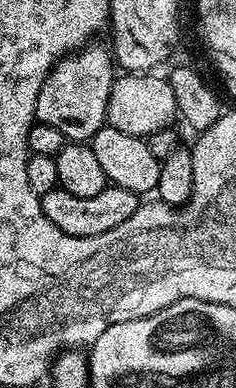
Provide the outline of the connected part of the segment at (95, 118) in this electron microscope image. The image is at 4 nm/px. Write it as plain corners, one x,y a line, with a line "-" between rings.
93,41
86,47
65,55
52,66
52,72
38,89
36,122
54,125
63,133
65,140
73,143
88,143
106,125
106,105
114,78
114,56
107,46
99,47

